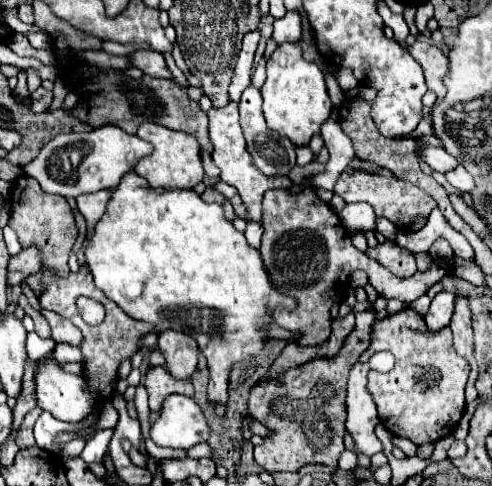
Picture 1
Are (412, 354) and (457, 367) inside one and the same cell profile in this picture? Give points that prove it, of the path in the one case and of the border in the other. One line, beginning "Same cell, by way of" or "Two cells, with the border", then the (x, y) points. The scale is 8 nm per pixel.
Same cell, by way of (434, 362)

